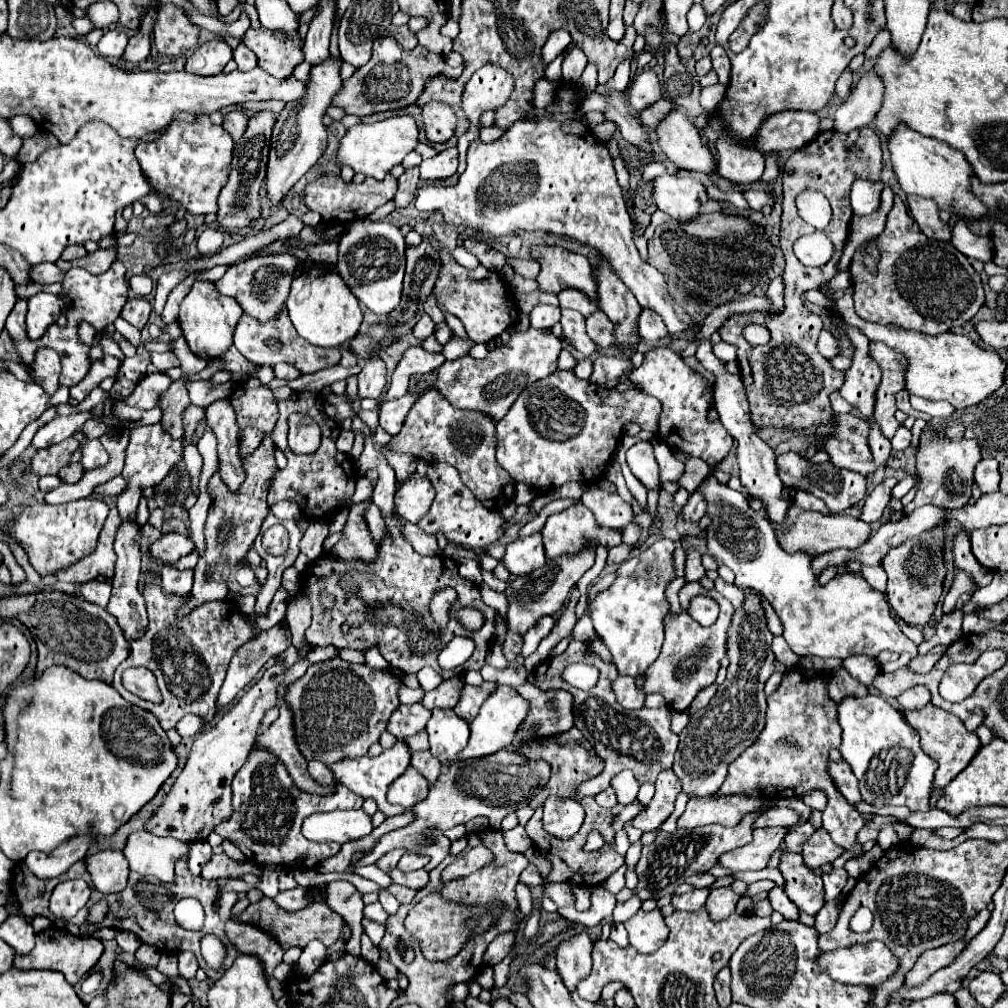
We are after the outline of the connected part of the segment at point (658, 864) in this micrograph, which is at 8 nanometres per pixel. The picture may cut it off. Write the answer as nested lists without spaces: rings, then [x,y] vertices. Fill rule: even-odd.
[[[758,809],[758,811],[752,811],[752,813],[744,815],[744,819],[736,827],[706,825],[706,827],[690,829],[690,831],[688,829],[676,829],[674,835],[666,833],[666,831],[660,831],[658,837],[654,839],[654,843],[650,843],[648,847],[642,849],[642,857],[636,863],[636,875],[638,875],[640,883],[634,889],[634,893],[642,901],[672,895],[674,889],[680,883],[684,883],[686,877],[696,875],[696,873],[704,873],[710,867],[714,867],[718,857],[722,853],[726,853],[728,849],[748,845],[752,841],[752,825],[754,825],[756,817],[760,817],[760,813],[764,813],[764,811],[766,809]]]

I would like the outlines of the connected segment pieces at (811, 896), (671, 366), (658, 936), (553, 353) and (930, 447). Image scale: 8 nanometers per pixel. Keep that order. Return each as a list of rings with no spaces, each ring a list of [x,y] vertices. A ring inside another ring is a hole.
[[[782,851],[780,865],[784,877],[784,891],[790,901],[808,915],[816,915],[824,905],[824,883],[820,875],[814,875],[802,861],[798,853]]]
[[[656,347],[644,355],[644,363],[630,375],[632,385],[646,391],[648,395],[660,399],[662,415],[658,439],[670,445],[672,449],[680,449],[688,455],[704,459],[708,465],[716,465],[732,451],[734,439],[728,435],[720,421],[708,421],[708,409],[712,403],[712,391],[708,381],[694,369],[690,369],[678,353],[668,347]]]
[[[638,909],[636,915],[624,921],[624,927],[630,935],[630,945],[638,953],[646,953],[646,955],[658,951],[668,937],[668,927],[664,923],[664,917],[660,915],[660,909],[654,911]]]
[[[528,329],[526,333],[514,333],[504,347],[492,349],[484,359],[472,359],[470,355],[456,361],[446,361],[438,373],[436,389],[458,409],[486,413],[494,423],[500,421],[512,407],[512,401],[528,387],[532,381],[544,379],[558,369],[558,353],[562,345],[552,333],[544,335],[540,329]]]
[[[924,427],[920,435],[920,447],[916,453],[916,471],[920,475],[920,489],[916,491],[916,497],[904,507],[904,513],[912,513],[914,509],[934,503],[940,507],[952,507],[958,509],[968,503],[972,495],[972,469],[982,459],[980,447],[974,439],[948,439],[942,431]]]

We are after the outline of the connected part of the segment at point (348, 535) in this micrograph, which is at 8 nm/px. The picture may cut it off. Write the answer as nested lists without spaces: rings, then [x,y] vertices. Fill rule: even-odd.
[[[364,503],[350,507],[342,539],[332,547],[332,555],[346,563],[372,563],[376,559],[376,543],[364,525]]]

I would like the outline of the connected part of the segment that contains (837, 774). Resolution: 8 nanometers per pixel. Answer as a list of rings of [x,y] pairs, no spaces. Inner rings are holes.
[[[830,761],[830,775],[832,775],[838,791],[840,791],[852,805],[856,805],[856,803],[862,801],[856,775],[852,773],[852,769],[850,769],[850,765],[848,765],[846,761],[842,761],[842,763]]]

